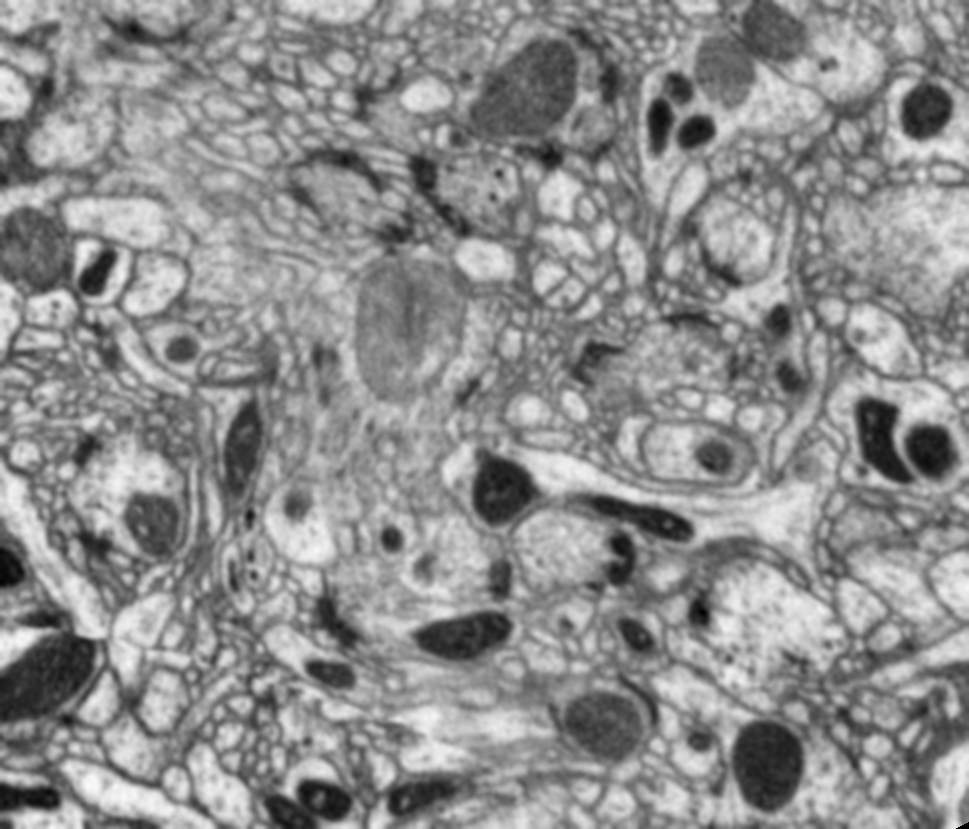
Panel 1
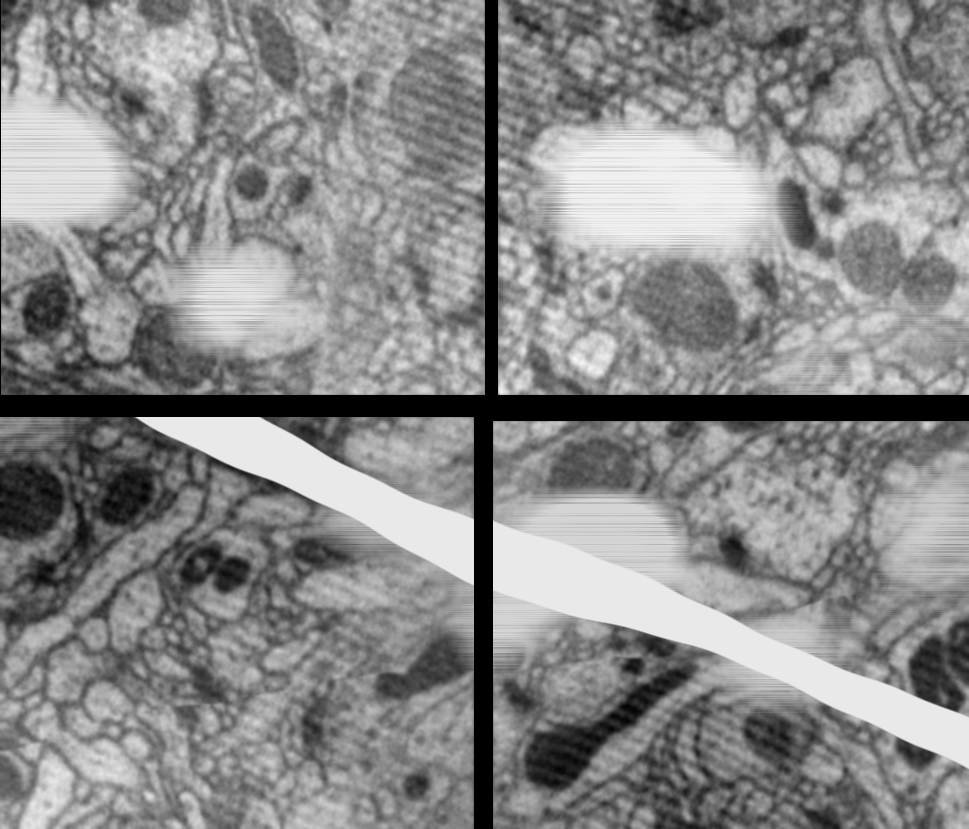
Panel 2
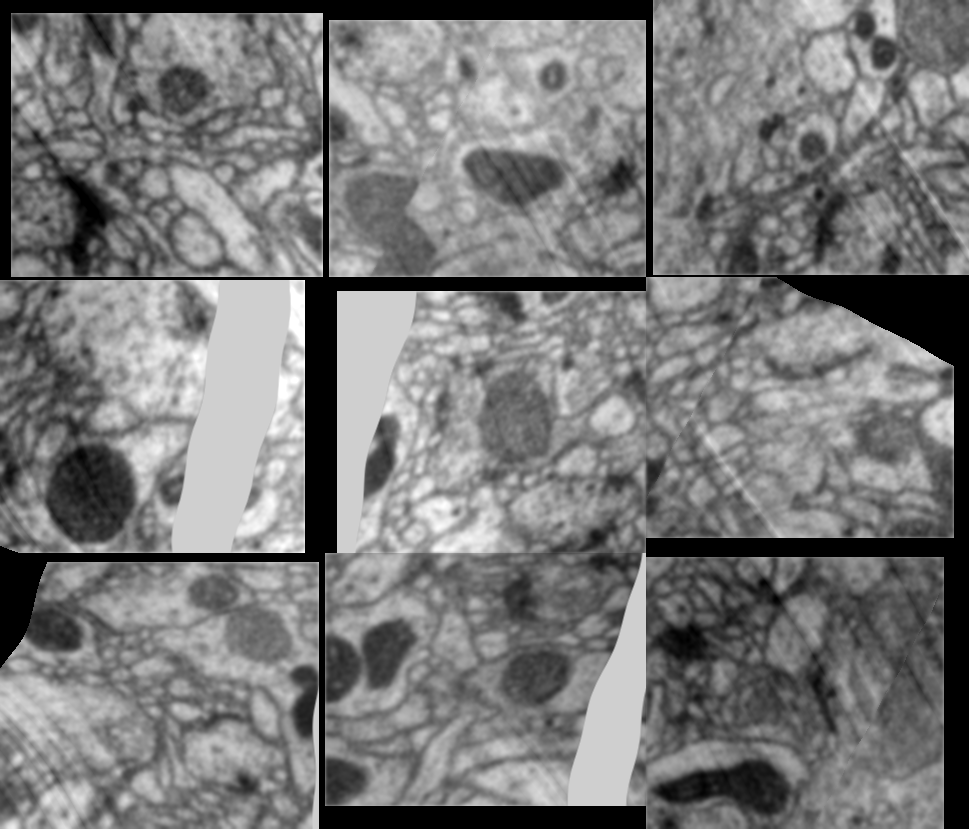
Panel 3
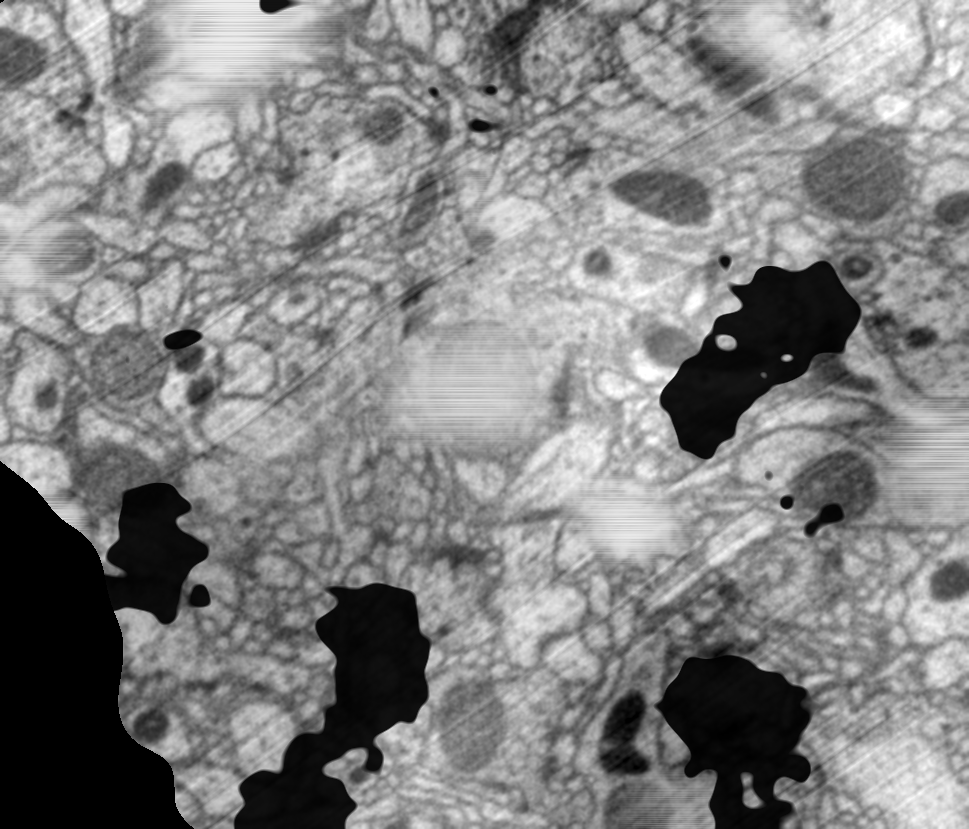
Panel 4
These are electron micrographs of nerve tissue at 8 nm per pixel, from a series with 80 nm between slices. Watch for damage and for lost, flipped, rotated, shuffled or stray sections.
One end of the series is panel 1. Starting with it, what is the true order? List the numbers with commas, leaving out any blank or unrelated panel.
1, 2, 3, 4

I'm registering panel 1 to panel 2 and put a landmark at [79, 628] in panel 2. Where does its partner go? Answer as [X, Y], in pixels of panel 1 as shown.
[163, 795]

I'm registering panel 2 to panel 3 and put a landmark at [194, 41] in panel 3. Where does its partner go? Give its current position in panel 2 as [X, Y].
[173, 48]

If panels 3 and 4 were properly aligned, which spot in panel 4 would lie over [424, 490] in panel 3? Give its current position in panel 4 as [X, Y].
[577, 682]

